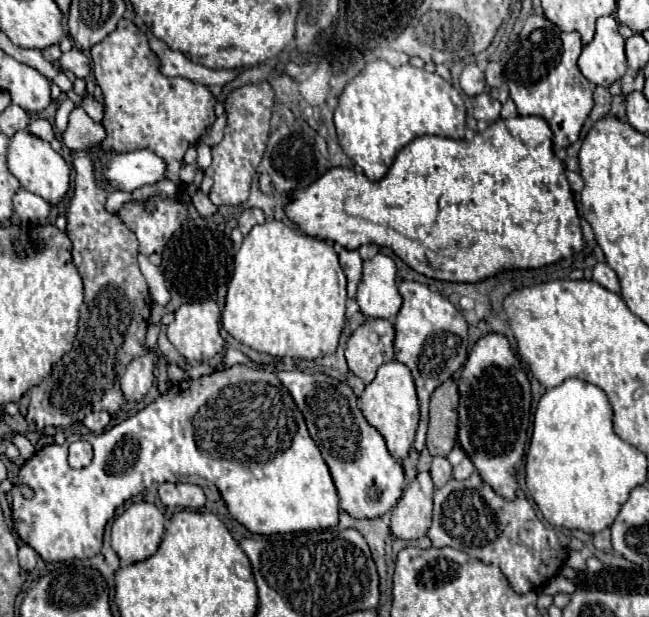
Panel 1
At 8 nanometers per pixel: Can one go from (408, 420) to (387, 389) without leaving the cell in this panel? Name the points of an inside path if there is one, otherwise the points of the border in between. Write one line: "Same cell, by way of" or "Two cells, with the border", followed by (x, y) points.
Same cell, by way of (405, 409)

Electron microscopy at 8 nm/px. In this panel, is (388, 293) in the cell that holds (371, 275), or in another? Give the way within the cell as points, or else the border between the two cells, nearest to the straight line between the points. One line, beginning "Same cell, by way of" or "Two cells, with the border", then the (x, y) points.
Same cell, by way of (377, 286)

